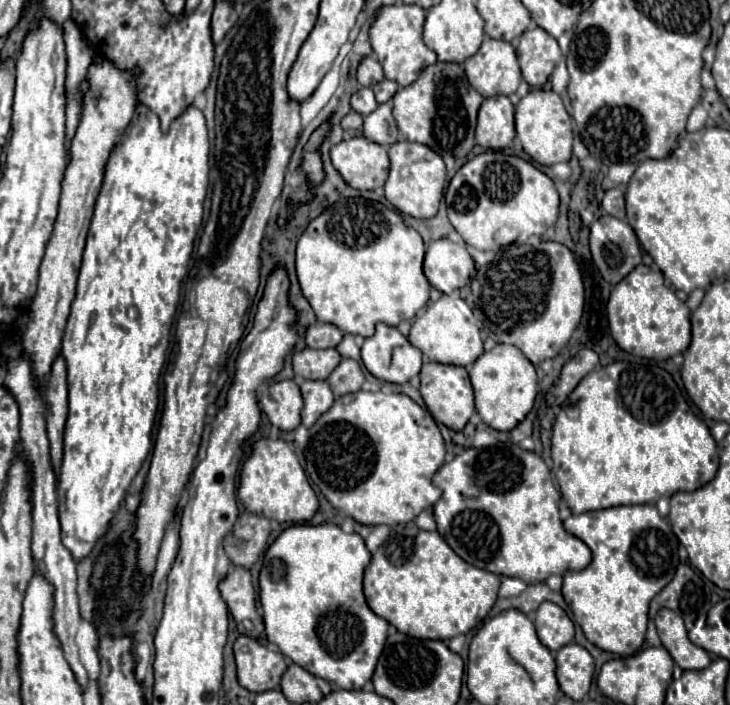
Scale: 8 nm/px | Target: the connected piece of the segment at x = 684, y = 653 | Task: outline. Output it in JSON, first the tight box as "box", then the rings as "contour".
{"box":[655,608,709,670],"contour":[[[661,608],[655,616],[655,626],[663,646],[681,670],[703,670],[709,666],[709,652],[695,646],[687,638],[687,628],[683,624],[681,614],[669,608]]]}

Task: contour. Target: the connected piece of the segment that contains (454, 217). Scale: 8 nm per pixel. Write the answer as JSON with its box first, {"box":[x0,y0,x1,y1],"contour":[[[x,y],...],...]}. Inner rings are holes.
{"box":[445,150,559,250],"contour":[[[487,150],[463,164],[445,192],[447,214],[465,244],[487,250],[541,236],[557,222],[559,194],[553,180],[531,162]]]}

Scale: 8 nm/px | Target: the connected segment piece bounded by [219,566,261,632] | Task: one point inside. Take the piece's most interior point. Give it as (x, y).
(236, 588)

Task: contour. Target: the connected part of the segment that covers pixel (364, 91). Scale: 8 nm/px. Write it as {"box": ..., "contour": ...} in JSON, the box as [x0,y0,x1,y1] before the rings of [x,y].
{"box":[351,88,377,116],"contour":[[[361,88],[357,90],[353,96],[351,96],[351,106],[355,112],[367,116],[371,114],[375,108],[377,108],[377,100],[373,96],[373,90],[371,88]]]}

